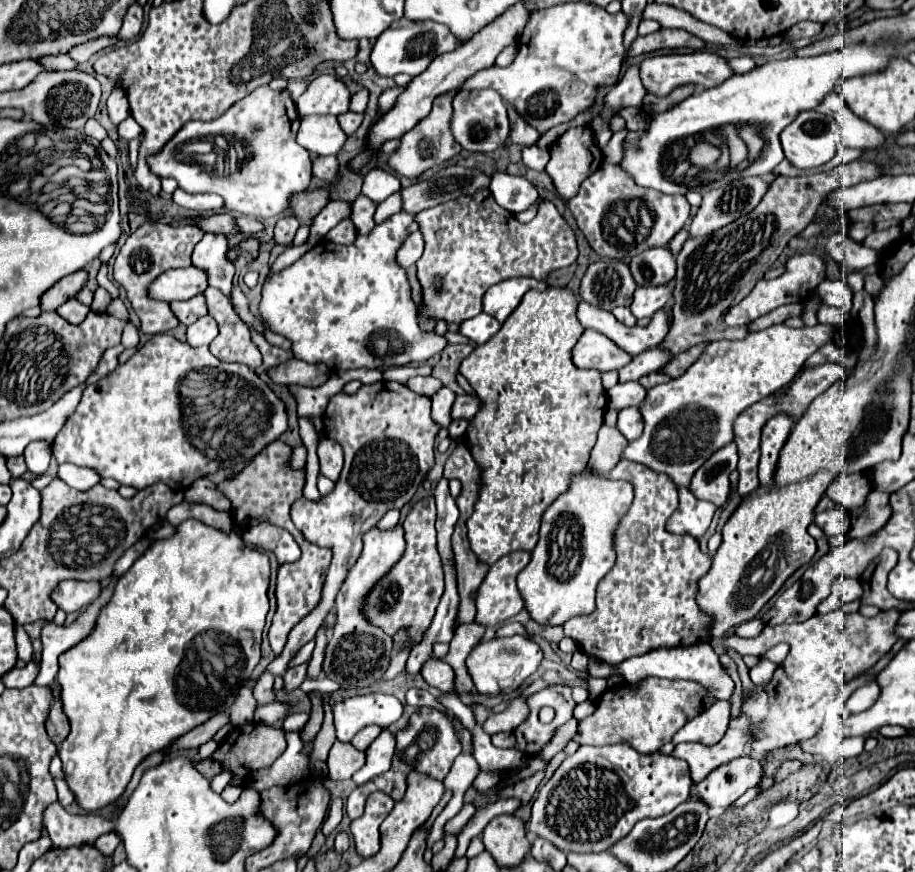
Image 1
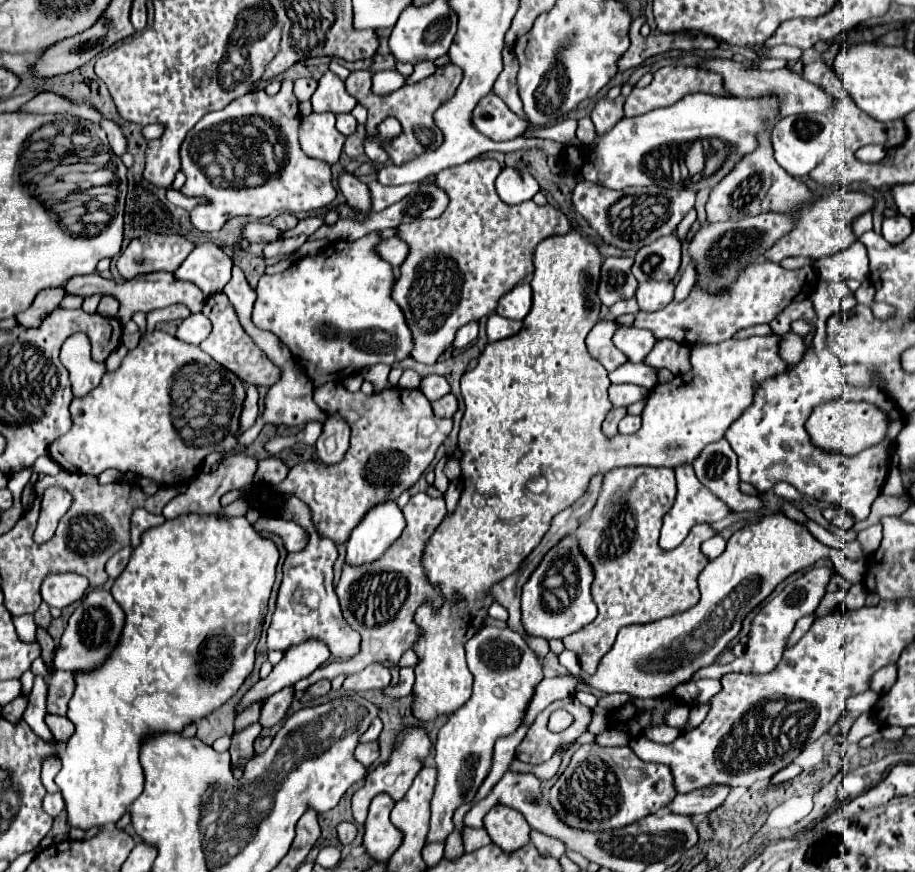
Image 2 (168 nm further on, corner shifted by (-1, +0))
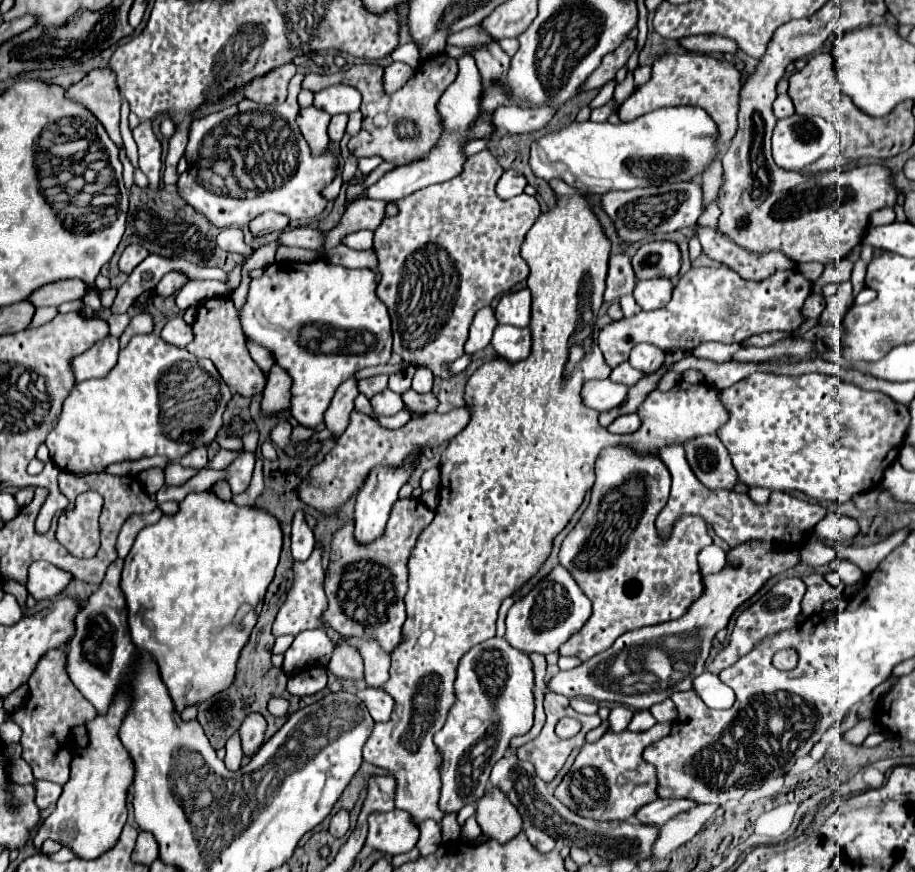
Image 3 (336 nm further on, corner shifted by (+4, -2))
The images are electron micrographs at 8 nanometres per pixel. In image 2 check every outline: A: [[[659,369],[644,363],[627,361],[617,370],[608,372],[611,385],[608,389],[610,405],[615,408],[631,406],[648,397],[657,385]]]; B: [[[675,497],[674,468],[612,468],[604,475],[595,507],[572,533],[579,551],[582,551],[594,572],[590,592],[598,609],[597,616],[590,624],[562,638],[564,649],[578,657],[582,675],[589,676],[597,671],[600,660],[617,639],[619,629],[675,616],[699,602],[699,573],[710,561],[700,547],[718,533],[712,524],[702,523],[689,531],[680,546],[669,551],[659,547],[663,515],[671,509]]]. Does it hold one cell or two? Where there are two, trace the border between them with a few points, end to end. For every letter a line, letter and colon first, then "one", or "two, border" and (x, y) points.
A: two, border (611, 383), (634, 383), (650, 390)
B: one

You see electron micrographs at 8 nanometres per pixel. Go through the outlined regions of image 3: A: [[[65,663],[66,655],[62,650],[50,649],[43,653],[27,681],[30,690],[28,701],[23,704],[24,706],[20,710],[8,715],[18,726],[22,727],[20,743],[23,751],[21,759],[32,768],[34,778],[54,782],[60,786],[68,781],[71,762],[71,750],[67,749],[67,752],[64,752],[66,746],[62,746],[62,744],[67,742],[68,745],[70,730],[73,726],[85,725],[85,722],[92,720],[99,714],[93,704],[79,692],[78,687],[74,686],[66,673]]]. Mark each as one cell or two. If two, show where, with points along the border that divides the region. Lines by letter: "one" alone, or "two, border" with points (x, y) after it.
A: one

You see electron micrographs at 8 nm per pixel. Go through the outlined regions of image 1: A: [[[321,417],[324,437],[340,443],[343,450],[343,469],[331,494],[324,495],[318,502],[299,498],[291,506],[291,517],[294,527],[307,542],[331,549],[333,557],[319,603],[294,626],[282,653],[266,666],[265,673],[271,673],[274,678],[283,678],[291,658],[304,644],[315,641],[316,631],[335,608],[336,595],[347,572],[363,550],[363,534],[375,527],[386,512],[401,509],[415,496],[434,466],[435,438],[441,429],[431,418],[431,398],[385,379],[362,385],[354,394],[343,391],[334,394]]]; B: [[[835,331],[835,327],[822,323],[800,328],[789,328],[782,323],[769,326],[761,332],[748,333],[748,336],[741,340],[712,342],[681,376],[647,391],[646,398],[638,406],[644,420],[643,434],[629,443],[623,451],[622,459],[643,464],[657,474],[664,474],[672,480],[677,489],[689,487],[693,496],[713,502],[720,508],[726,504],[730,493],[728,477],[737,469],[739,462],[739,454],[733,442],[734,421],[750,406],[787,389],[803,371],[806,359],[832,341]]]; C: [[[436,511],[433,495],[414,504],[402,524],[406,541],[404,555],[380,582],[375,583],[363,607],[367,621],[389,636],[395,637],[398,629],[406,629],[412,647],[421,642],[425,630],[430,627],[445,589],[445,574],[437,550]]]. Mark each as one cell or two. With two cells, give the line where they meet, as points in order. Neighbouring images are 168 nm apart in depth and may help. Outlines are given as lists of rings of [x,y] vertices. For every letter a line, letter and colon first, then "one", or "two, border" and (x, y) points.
A: one
B: two, border (732, 442), (730, 441), (715, 450), (694, 471), (690, 478), (689, 486)
C: one

